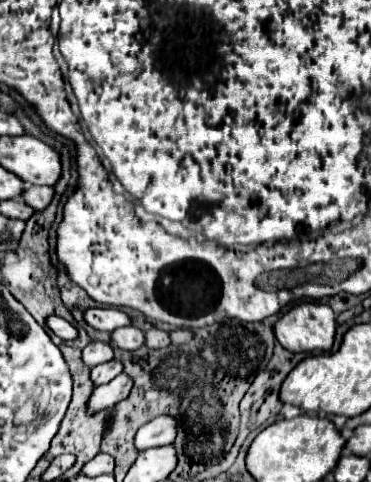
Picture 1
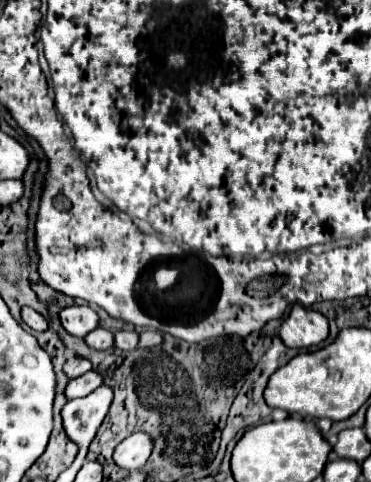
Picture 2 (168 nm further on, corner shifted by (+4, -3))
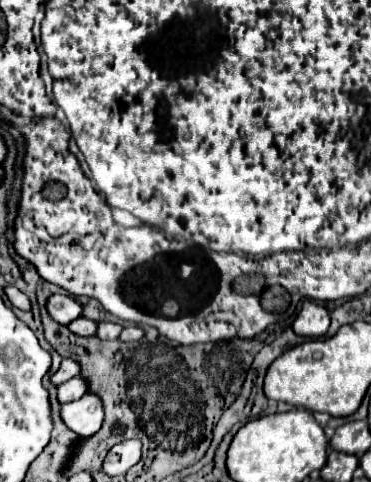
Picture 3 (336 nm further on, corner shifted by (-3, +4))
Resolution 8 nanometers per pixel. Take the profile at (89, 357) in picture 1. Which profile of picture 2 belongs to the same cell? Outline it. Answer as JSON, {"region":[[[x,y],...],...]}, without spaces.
{"region":[[[70,355],[68,361],[64,363],[64,371],[68,377],[80,377],[84,375],[86,371],[92,369],[92,361],[90,359],[84,359],[84,357],[78,357],[78,355]]]}

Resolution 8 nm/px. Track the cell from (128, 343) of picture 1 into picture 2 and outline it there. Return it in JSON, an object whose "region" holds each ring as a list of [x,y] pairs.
{"region":[[[102,327],[90,331],[84,339],[92,349],[112,349],[114,347],[114,333],[106,331]]]}

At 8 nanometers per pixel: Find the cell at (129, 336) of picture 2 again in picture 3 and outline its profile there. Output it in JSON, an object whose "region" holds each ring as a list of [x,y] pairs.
{"region":[[[99,322],[99,328],[97,328],[97,338],[109,338],[109,340],[115,340],[121,332],[121,326],[119,324],[111,324],[111,322]]]}

